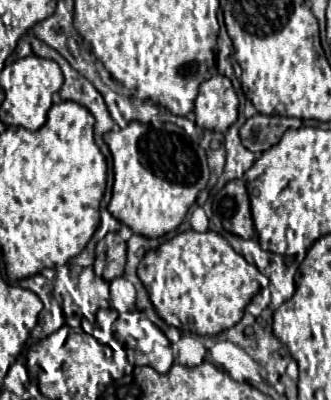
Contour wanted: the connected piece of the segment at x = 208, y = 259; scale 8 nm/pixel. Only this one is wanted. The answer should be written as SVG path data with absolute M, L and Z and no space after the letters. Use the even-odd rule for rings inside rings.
M193 229L177 233L173 239L165 241L157 249L151 249L139 263L137 275L147 287L149 299L155 305L157 315L169 325L175 325L175 319L179 319L181 329L185 333L195 333L195 335L217 335L233 327L243 317L243 309L253 299L253 295L257 295L269 284L269 279L259 273L255 265L247 263L239 253L233 251L233 247L227 243L225 237L213 231L197 233Z

